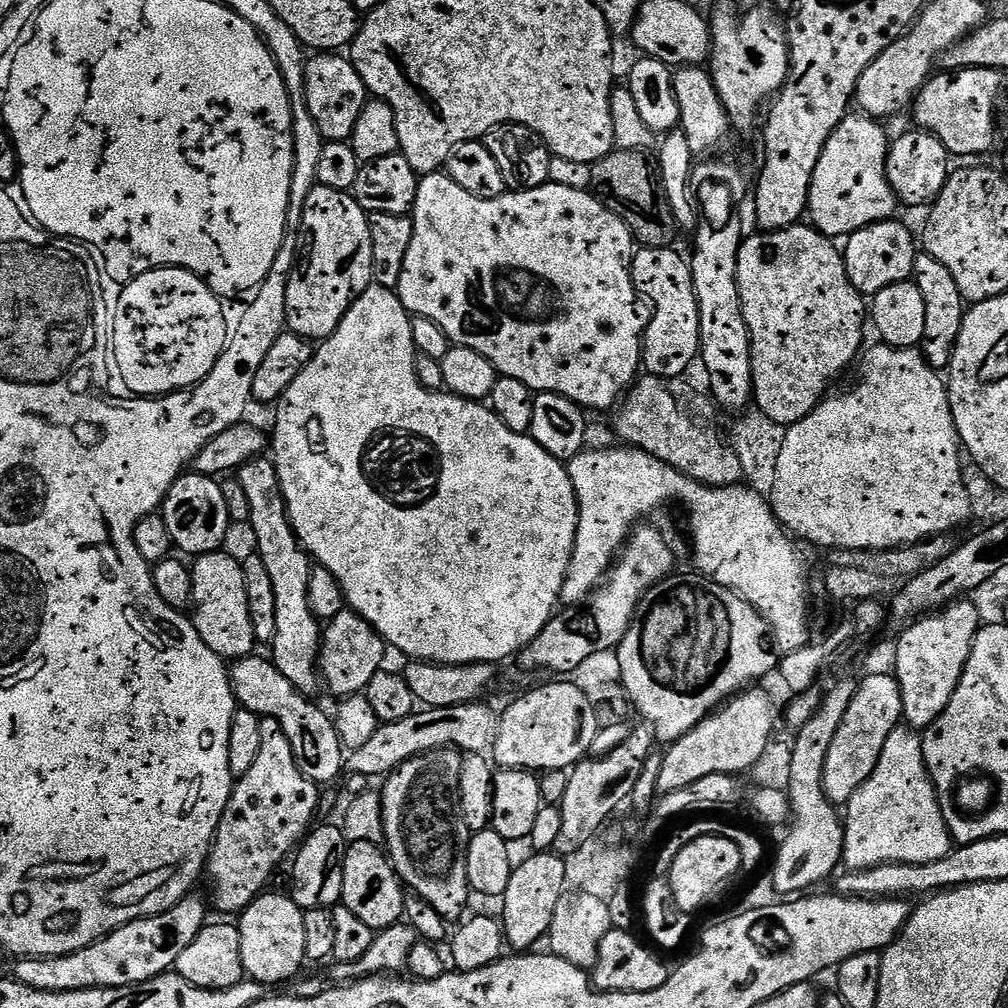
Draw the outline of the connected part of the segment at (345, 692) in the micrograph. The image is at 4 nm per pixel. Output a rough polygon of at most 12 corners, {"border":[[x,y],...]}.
{"border":[[357,612],[327,621],[318,667],[336,698],[385,667],[384,640]]}

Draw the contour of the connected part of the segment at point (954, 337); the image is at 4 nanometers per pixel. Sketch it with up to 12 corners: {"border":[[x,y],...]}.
{"border":[[917,255],[912,283],[926,302],[920,353],[944,370],[966,301],[950,270]]}

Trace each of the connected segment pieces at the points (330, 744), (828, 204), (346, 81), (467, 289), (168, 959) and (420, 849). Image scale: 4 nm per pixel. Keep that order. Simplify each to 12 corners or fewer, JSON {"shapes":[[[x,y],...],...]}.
{"shapes":[[[271,659],[231,665],[241,708],[286,730],[298,770],[341,779],[336,722]],[[849,114],[808,195],[811,227],[847,238],[897,215],[890,136]],[[316,54],[302,100],[325,141],[351,141],[369,99],[347,55]],[[420,180],[398,295],[611,409],[651,307],[591,191]],[[189,894],[69,955],[25,957],[40,990],[125,988],[176,967],[209,905]],[[430,750],[380,792],[383,843],[411,895],[465,915],[464,756]]]}

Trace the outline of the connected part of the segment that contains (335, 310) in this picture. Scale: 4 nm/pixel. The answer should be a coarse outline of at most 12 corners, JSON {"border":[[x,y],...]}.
{"border":[[317,184],[286,328],[327,340],[373,283],[369,213]]}

